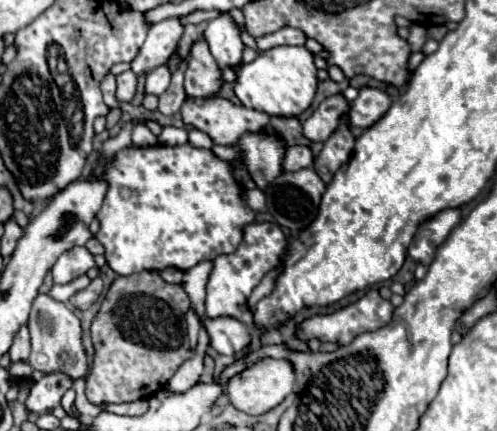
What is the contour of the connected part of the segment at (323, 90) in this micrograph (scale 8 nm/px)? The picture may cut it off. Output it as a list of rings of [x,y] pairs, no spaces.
[[[328,80],[328,82],[320,82],[318,84],[318,92],[316,92],[316,98],[314,98],[314,104],[310,106],[310,114],[314,112],[314,108],[324,100],[324,98],[328,98],[328,96],[332,96],[332,94],[338,94],[340,92],[340,86],[338,84],[334,84],[332,80]]]

